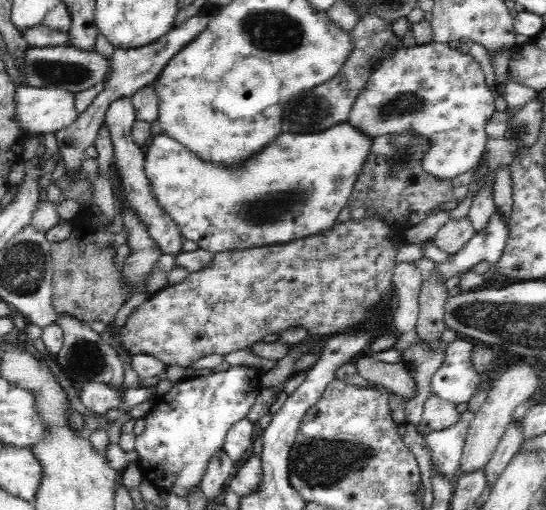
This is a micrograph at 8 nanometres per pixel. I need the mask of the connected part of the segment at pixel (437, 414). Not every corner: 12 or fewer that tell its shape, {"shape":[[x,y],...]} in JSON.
{"shape":[[434,394],[413,417],[416,432],[448,429],[458,421],[453,403]]}

